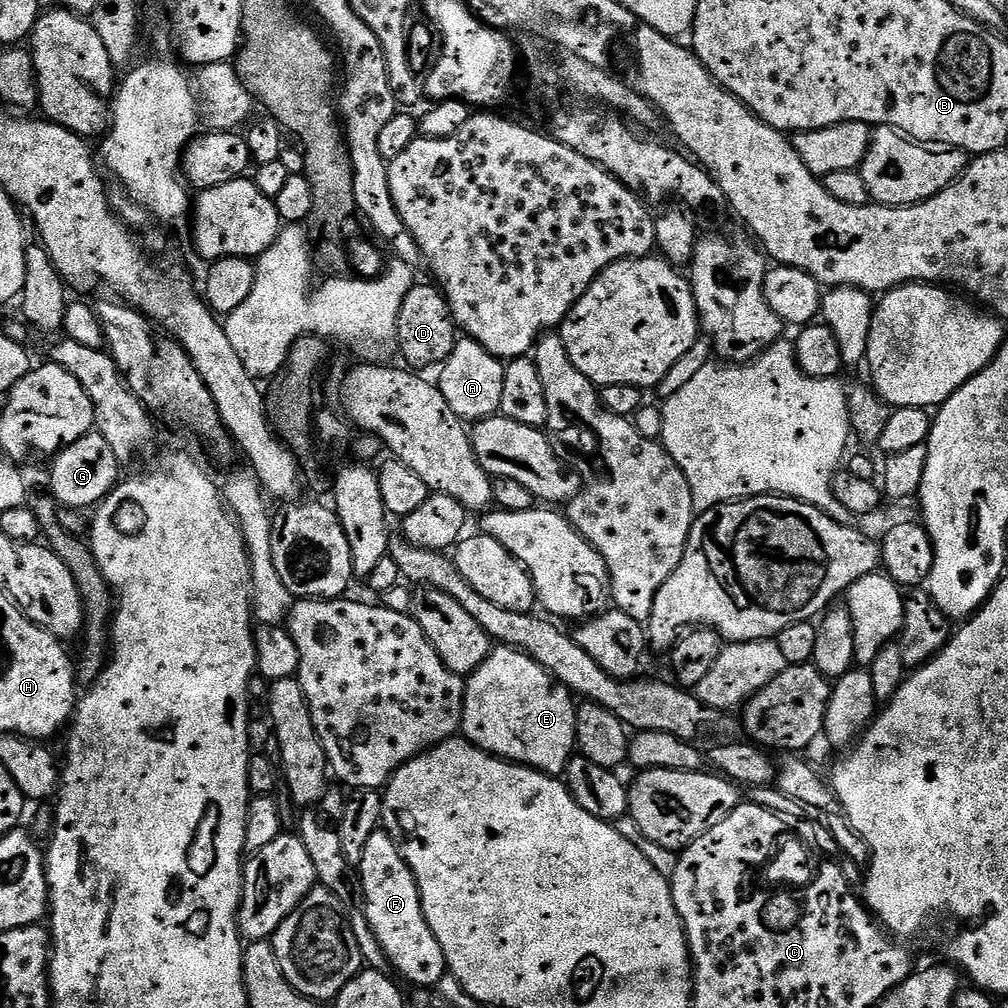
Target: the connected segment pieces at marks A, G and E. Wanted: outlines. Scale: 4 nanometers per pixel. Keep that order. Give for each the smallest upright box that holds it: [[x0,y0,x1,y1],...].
[[438,339,505,422],[47,430,122,509],[462,646,577,778]]

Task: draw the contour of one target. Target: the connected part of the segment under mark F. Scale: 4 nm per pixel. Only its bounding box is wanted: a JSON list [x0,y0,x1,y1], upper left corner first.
[358,830,446,990]

